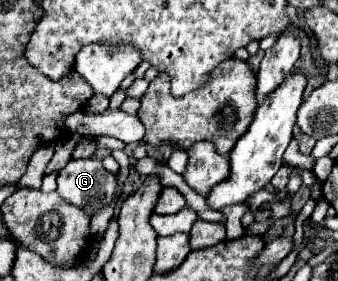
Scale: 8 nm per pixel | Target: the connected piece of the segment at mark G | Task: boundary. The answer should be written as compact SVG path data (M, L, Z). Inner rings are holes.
M95 157L89 159L71 159L57 177L57 193L71 205L83 209L87 215L95 215L99 209L107 207L117 193L117 177L101 167L101 161Z

